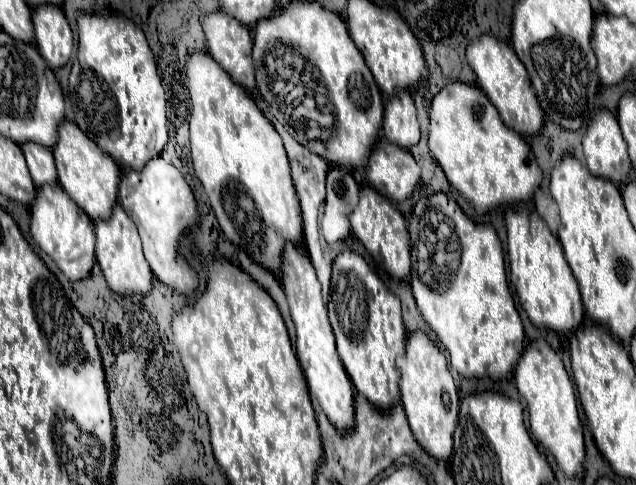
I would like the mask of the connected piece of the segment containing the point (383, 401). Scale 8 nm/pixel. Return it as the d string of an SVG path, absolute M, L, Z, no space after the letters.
M343 250L333 262L331 298L327 302L327 310L339 358L353 386L373 406L389 410L395 406L399 396L397 356L403 352L407 338L399 298L387 290L363 256Z

